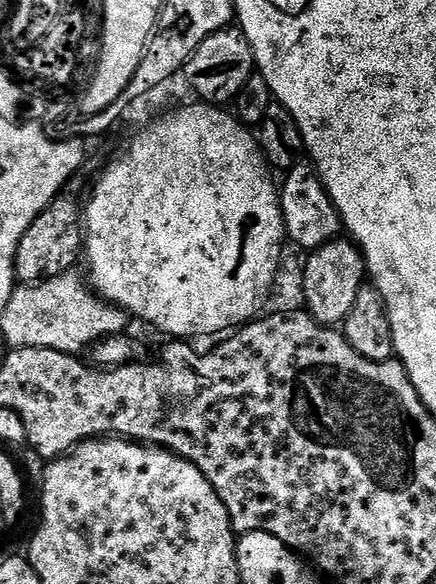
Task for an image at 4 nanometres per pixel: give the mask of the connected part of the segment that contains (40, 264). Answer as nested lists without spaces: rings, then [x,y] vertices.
[[[61,193],[26,229],[16,254],[16,278],[21,284],[35,285],[71,272],[76,258],[81,258],[84,245],[82,203],[69,193]]]

